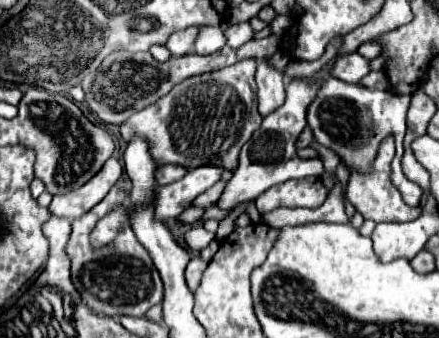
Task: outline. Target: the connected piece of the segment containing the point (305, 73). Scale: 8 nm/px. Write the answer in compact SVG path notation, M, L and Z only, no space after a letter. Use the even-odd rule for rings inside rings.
M334 37L334 39L328 43L324 55L322 55L320 59L312 61L312 63L292 61L292 63L288 65L288 69L286 69L286 75L288 75L290 79L294 79L294 77L312 77L314 73L318 73L320 69L324 69L324 67L336 57L336 49L340 51L340 39L342 39L342 37Z

